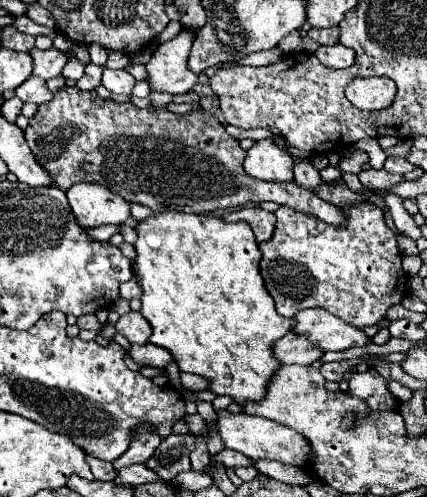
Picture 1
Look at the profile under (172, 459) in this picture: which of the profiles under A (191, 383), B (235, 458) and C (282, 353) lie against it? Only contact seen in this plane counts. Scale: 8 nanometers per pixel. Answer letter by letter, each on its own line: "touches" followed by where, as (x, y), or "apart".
A: apart
B: apart
C: apart

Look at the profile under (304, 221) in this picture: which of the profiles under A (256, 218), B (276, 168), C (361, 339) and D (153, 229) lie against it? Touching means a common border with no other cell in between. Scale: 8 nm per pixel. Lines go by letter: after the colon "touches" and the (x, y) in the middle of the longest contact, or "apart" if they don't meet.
A: touches (272, 231)
B: apart
C: touches (331, 313)
D: touches (266, 287)

